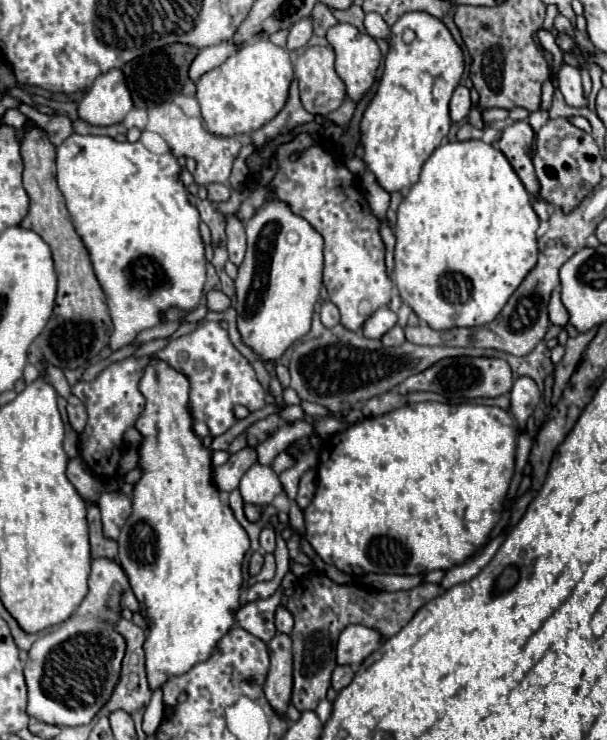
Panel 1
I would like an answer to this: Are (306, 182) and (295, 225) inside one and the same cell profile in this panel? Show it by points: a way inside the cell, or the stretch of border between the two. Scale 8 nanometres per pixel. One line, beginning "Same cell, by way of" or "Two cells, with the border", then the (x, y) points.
Two cells, with the border (267, 200), (278, 198), (285, 201), (296, 215), (304, 217), (322, 235), (324, 240), (323, 254), (325, 257), (323, 286)

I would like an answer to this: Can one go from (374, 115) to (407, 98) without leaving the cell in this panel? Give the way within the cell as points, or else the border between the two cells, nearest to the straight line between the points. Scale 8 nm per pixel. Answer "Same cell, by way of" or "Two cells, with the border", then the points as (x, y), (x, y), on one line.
Same cell, by way of (390, 110)

